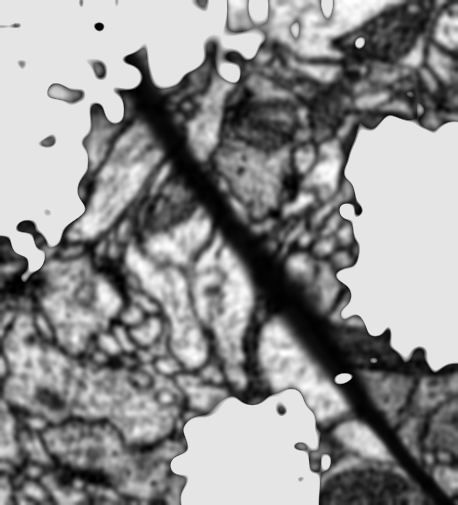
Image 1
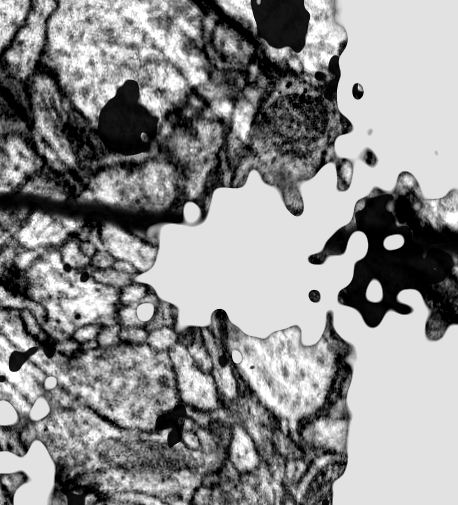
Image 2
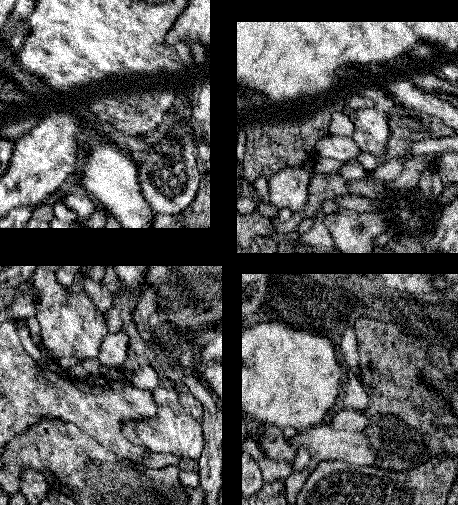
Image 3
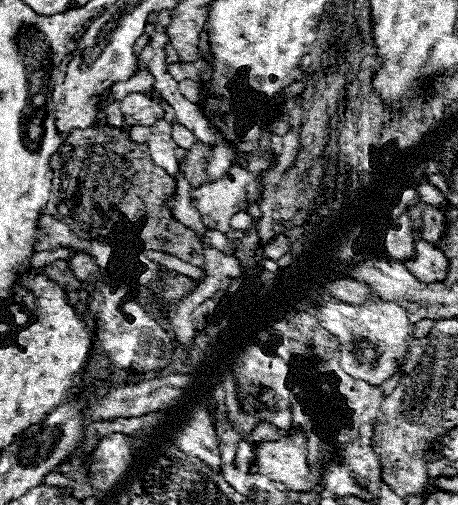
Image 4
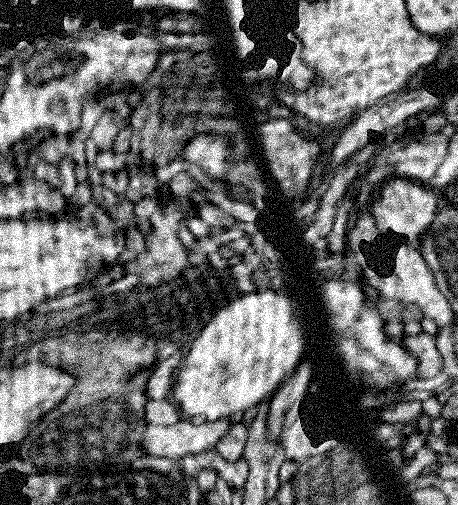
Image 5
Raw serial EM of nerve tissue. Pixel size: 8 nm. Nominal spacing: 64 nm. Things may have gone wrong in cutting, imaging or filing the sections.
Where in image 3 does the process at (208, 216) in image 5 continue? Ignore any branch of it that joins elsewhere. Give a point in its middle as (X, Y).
(261, 185)

